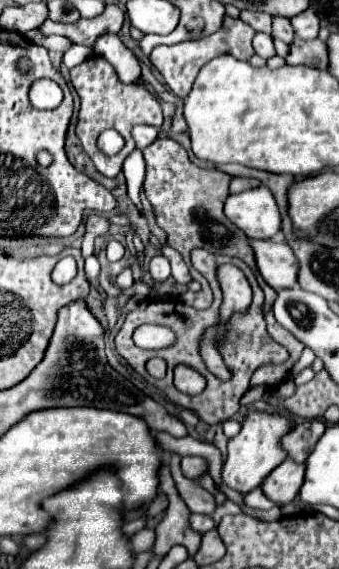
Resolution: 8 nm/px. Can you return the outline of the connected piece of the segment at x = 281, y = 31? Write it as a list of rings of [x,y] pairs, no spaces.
[[[273,16],[273,32],[271,32],[273,38],[279,38],[283,40],[285,44],[291,44],[293,42],[293,28],[291,28],[291,22],[289,18],[283,18],[283,16]]]

